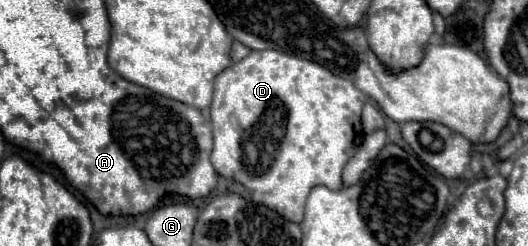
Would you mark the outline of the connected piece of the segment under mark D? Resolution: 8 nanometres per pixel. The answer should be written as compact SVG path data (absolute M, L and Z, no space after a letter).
M252 50L240 62L224 68L214 80L214 96L210 104L214 150L212 166L224 178L234 178L252 192L254 202L264 202L270 210L284 214L290 222L302 222L304 202L318 184L340 190L342 168L362 144L364 130L360 124L362 106L368 102L352 82L336 78L324 66L296 58L278 50Z

